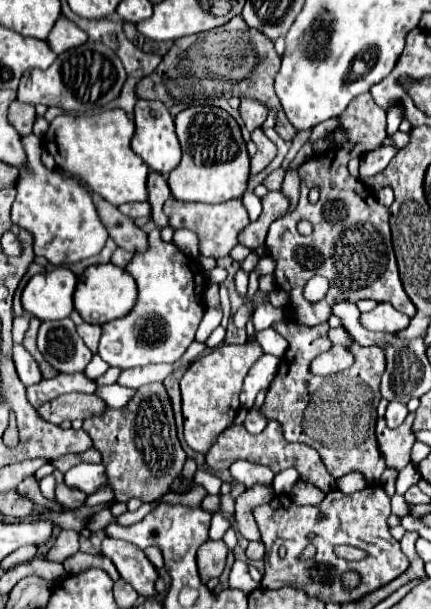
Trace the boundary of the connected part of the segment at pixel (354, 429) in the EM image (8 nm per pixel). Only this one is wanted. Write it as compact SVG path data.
M278 321L272 327L288 339L290 347L282 357L278 375L262 405L266 419L274 419L282 425L286 441L314 447L334 479L360 471L369 485L379 484L386 465L376 445L374 427L376 407L380 401L380 377L386 365L384 351L380 347L362 347L352 343L350 349L354 355L354 365L338 375L318 377L310 375L310 363L314 357L332 347L326 337L328 323L318 327L302 327L294 321Z

